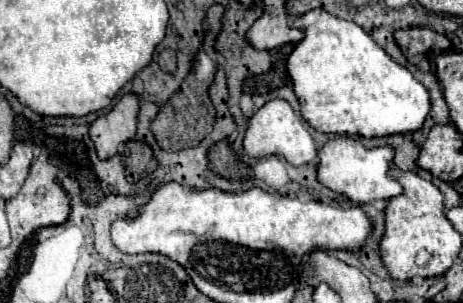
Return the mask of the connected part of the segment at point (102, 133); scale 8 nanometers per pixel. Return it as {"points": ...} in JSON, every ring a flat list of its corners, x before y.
{"points":[[130,92,124,94,106,116,100,116,90,124,90,138,94,140,98,156,102,160,112,158,116,154,118,144,128,142,136,136,138,112,140,96]]}

